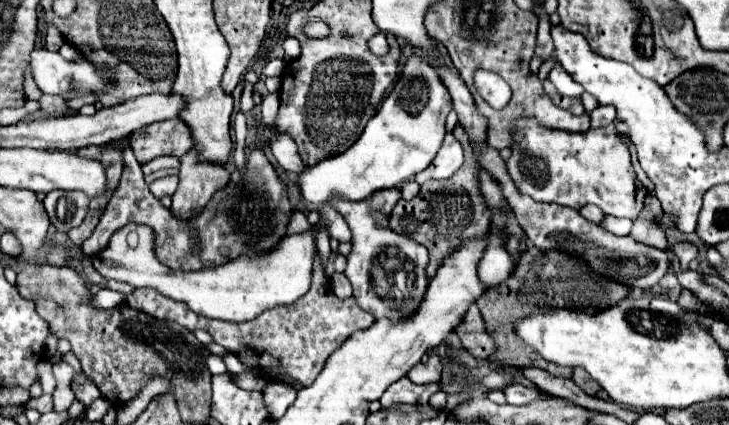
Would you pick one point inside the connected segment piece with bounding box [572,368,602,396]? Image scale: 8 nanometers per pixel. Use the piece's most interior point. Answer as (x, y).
(581, 378)

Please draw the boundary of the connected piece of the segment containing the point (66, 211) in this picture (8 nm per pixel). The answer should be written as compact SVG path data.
M54 190L44 198L50 222L60 232L68 232L82 224L88 212L88 196L80 190Z

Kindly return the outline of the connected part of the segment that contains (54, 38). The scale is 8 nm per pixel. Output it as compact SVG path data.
M51 26L47 29L45 36L46 49L50 52L56 52L62 44L64 44L64 37L60 32L56 32L56 28Z

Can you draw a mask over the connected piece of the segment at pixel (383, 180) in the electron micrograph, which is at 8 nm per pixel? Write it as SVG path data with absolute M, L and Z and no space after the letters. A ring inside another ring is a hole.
M410 54L390 96L367 123L358 142L344 154L322 160L316 166L308 166L306 172L300 174L302 196L316 206L326 204L334 196L358 202L376 190L392 188L394 184L410 180L434 160L446 134L444 122L450 112L450 104L452 100L438 72L424 56Z

